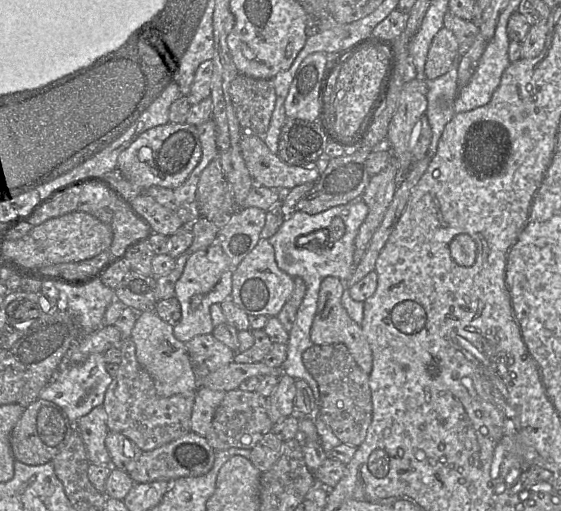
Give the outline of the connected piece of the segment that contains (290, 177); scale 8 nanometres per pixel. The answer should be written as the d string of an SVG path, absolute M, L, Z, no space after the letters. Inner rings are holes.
M243 131L240 149L254 184L273 190L280 187L292 189L301 184L314 183L321 174L317 166L286 164L269 150L262 137L253 133Z

